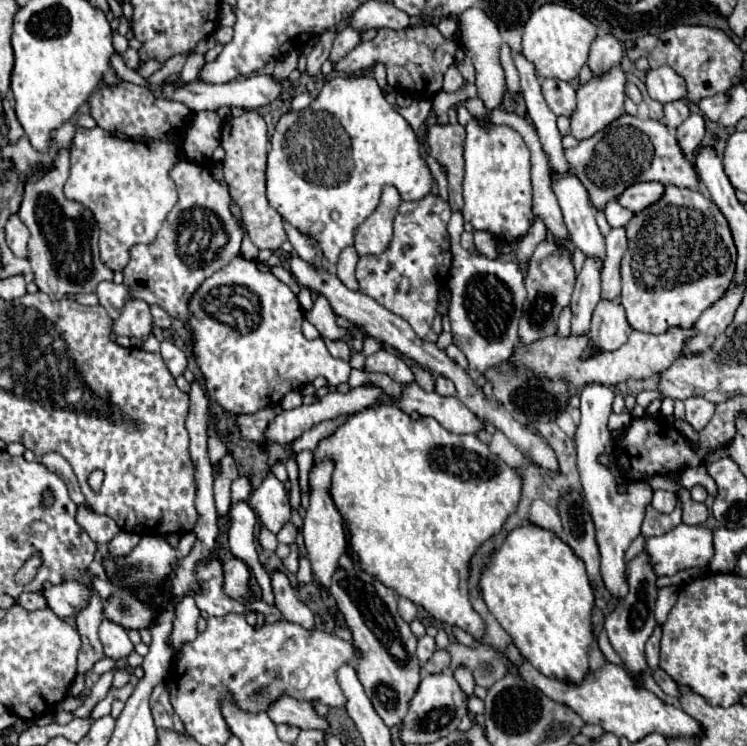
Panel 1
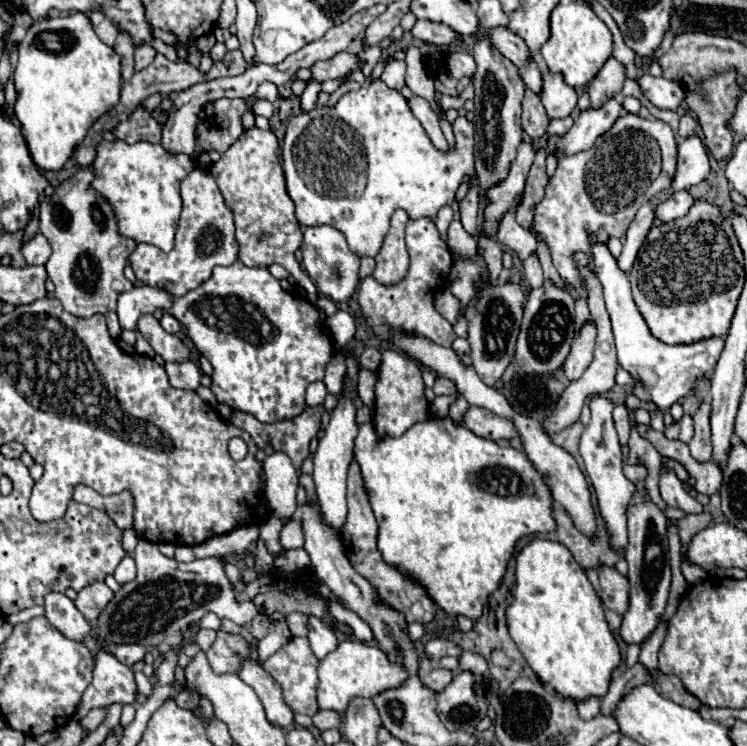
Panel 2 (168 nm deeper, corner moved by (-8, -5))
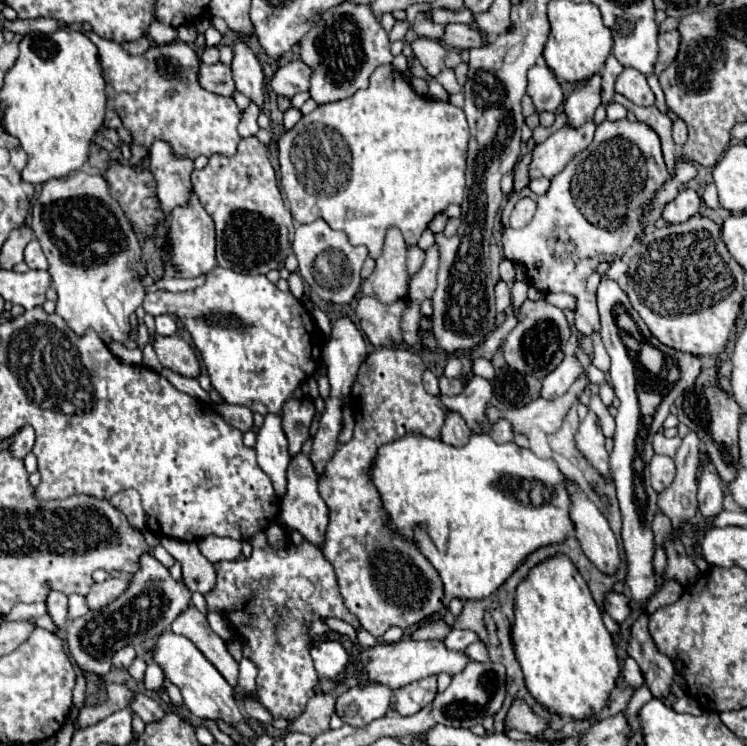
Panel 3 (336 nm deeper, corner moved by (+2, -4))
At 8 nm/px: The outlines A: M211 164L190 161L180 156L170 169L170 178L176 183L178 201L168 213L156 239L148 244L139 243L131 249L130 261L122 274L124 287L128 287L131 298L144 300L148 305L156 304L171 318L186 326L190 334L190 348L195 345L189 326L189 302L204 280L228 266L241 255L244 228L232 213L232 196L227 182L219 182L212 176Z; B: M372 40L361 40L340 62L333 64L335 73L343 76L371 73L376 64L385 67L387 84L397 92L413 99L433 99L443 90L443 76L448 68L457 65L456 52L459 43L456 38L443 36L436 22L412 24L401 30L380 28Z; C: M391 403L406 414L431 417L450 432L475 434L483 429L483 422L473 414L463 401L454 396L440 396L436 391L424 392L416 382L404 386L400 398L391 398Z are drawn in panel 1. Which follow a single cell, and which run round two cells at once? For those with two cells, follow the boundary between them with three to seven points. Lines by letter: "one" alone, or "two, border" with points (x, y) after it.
A: one
B: one
C: one

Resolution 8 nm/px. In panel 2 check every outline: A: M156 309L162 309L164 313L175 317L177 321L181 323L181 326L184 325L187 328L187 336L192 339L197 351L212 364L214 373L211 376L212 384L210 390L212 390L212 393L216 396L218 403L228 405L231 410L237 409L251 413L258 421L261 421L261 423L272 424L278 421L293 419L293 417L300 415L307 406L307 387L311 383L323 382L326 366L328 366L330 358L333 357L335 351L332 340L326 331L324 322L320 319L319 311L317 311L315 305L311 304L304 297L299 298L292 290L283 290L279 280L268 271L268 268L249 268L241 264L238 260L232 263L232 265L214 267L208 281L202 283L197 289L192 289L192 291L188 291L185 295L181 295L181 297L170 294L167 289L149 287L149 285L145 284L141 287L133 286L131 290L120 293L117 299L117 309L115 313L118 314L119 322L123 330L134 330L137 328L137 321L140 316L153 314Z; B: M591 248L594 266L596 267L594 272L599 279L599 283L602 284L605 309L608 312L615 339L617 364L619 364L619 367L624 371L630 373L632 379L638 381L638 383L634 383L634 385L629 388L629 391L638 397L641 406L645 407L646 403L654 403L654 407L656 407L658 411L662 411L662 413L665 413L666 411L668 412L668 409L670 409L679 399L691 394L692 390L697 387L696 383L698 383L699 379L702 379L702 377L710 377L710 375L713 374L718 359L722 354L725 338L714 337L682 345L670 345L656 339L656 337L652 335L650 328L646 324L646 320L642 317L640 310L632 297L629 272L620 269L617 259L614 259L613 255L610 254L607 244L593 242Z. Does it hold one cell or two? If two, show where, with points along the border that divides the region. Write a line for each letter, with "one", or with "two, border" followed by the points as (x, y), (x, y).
A: one
B: one

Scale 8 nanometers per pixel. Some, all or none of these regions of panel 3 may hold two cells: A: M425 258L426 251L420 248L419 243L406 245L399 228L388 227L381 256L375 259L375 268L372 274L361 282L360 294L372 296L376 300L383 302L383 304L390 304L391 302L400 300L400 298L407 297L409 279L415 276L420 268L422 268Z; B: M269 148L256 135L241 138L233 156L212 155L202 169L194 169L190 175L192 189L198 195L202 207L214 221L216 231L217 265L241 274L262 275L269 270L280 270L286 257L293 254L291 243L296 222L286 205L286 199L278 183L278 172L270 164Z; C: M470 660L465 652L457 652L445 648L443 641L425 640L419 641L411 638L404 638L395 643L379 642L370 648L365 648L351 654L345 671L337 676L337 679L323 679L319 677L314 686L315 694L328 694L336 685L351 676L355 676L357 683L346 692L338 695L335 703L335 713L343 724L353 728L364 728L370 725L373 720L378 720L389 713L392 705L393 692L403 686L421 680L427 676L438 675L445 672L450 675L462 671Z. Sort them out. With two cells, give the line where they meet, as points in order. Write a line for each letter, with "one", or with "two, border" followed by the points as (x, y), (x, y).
A: two, border (407, 245), (405, 268), (409, 278)
B: one
C: two, border (356, 686), (373, 682), (382, 683), (392, 692)

